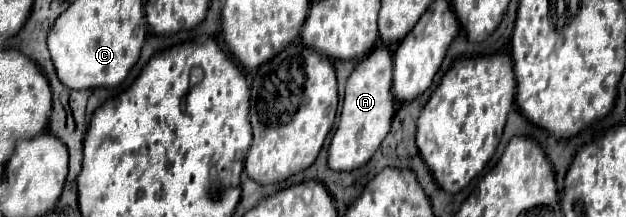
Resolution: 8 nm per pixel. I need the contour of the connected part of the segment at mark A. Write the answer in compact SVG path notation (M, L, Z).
M375 48L365 60L361 60L353 74L347 78L343 110L339 116L337 130L333 134L327 162L337 172L355 170L371 160L381 140L389 134L397 102L391 94L391 74L393 74L393 58L387 48Z

